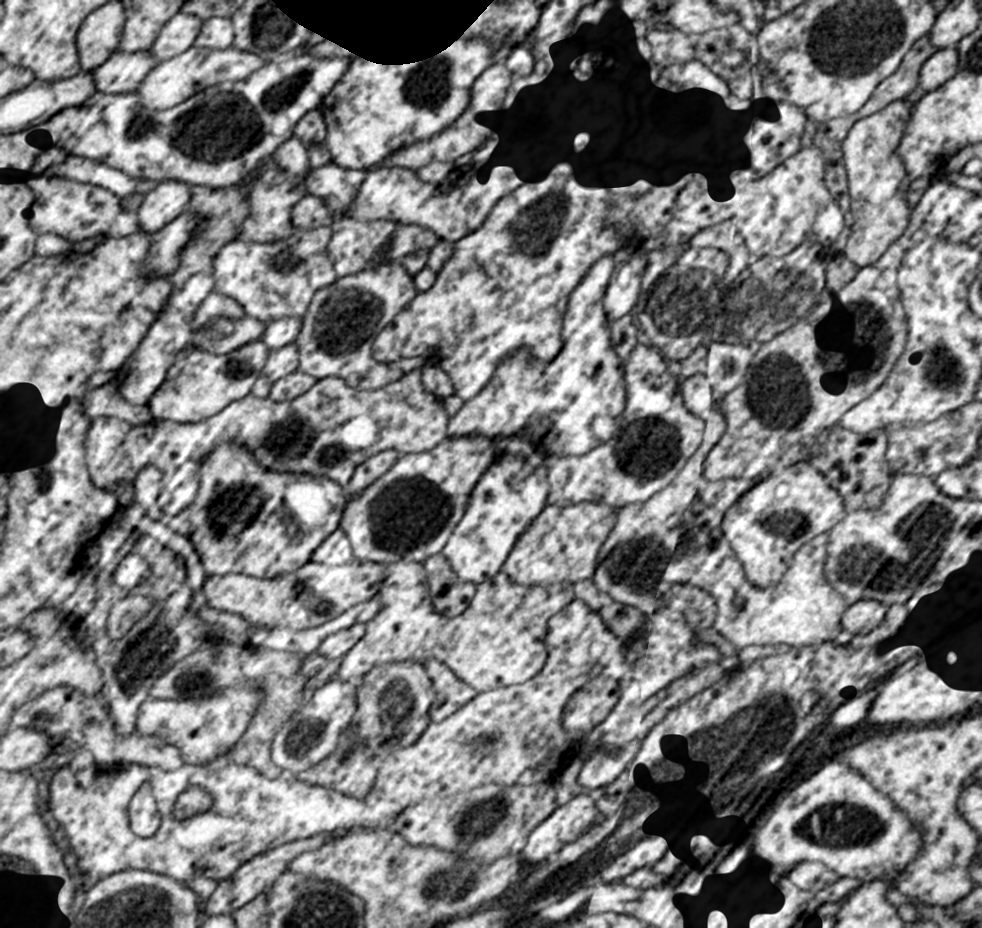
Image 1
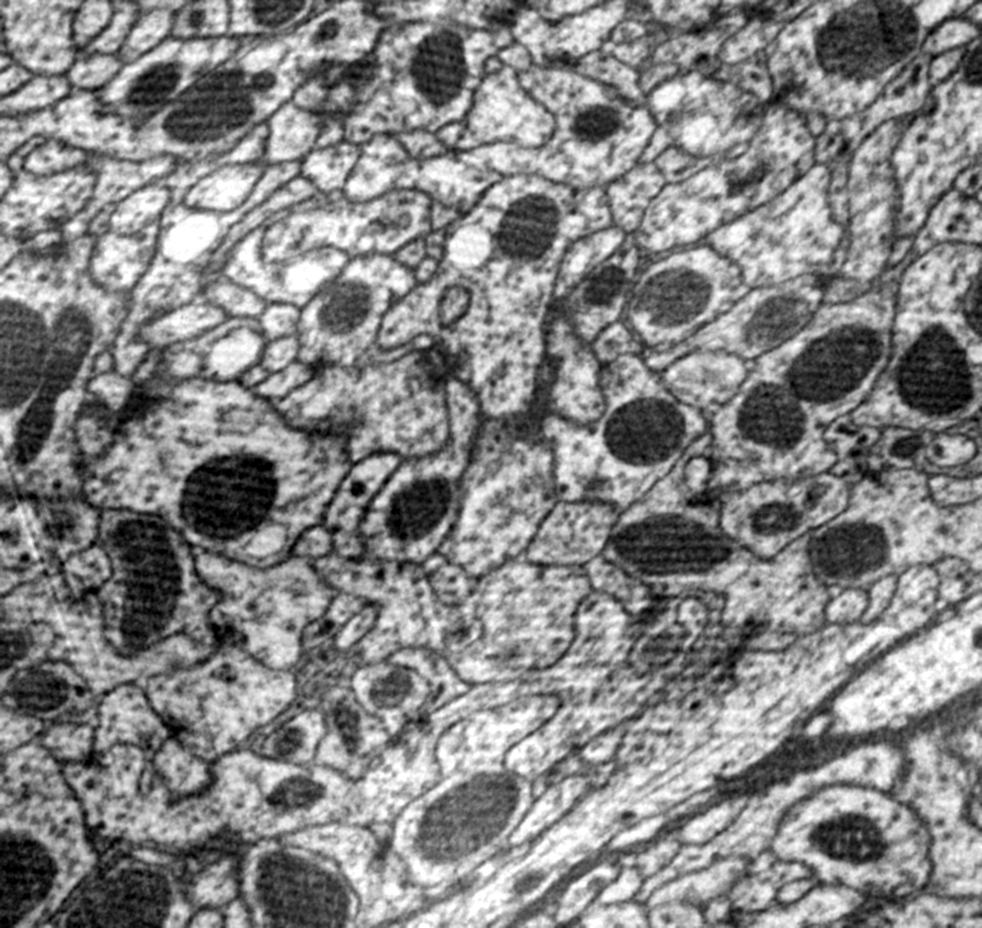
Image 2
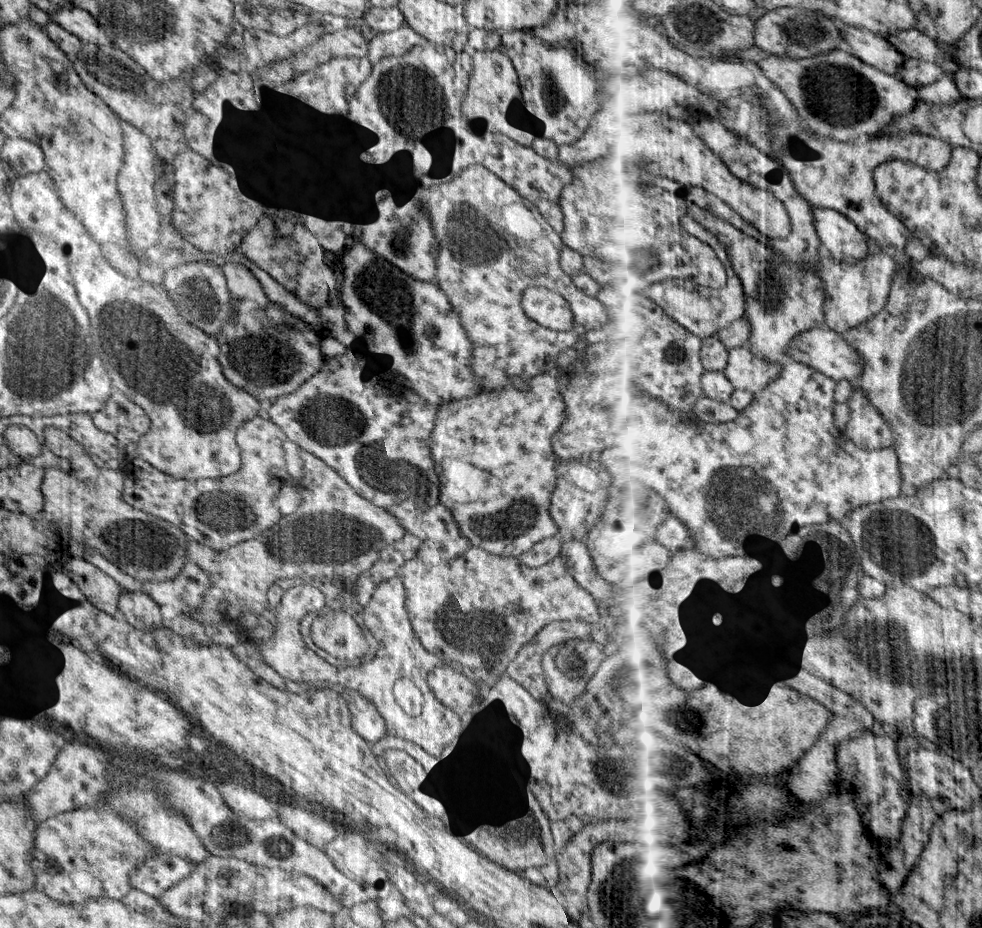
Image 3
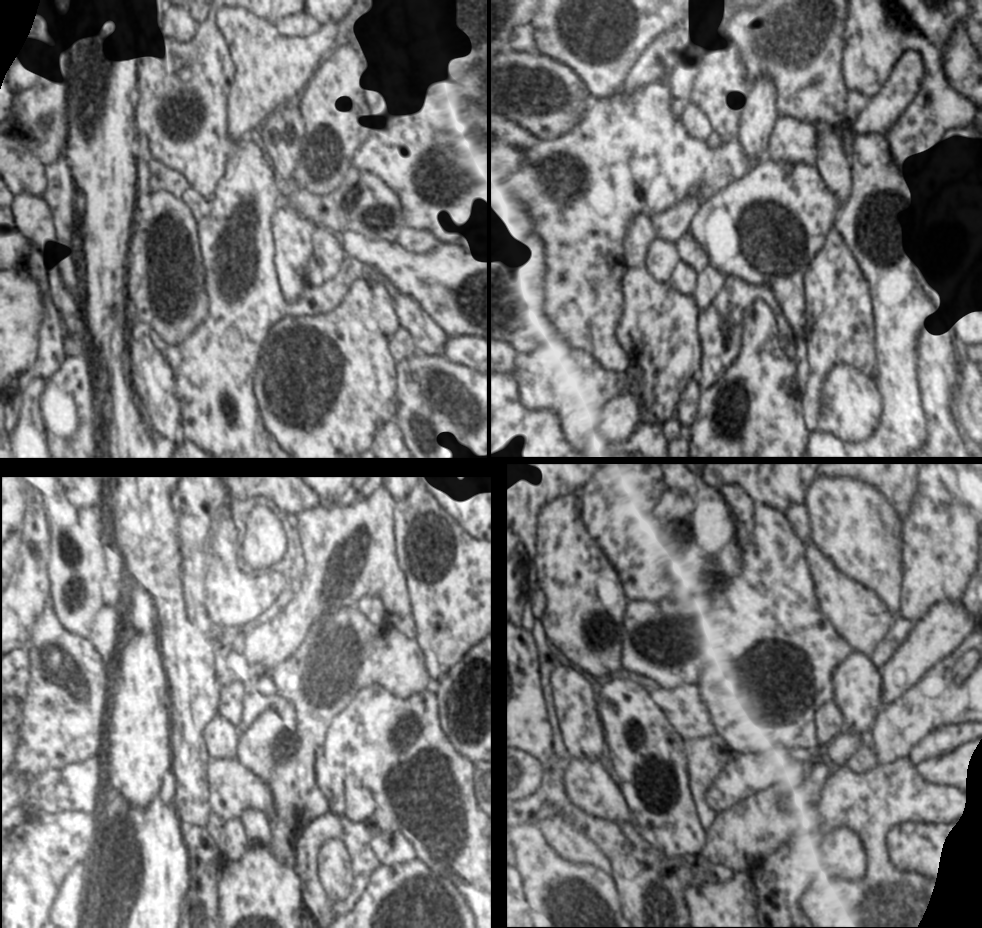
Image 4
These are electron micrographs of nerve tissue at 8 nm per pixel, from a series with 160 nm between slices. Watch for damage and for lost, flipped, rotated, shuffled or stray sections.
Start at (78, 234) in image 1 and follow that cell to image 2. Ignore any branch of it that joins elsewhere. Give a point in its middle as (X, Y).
(36, 204)

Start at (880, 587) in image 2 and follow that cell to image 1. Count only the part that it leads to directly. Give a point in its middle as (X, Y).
(897, 615)

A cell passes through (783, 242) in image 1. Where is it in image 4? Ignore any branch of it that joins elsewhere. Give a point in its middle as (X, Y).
(591, 789)

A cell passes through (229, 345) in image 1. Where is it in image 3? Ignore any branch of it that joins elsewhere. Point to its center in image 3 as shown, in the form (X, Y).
(819, 348)

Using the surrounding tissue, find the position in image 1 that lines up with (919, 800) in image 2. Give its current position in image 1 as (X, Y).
(925, 793)

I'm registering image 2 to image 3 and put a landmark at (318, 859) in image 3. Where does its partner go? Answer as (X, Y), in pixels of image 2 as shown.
(657, 869)

